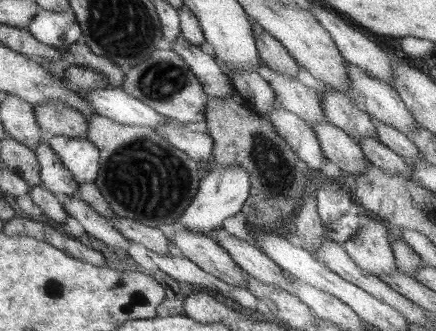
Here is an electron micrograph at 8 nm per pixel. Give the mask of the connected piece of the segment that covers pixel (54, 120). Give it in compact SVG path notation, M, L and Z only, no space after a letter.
M51 99L34 107L37 124L48 136L87 138L88 120L81 111L67 105L59 99Z

